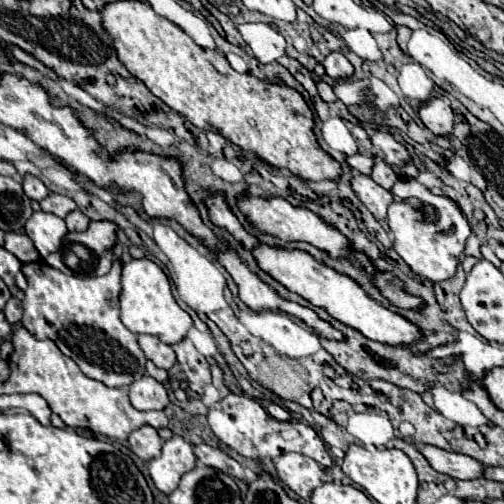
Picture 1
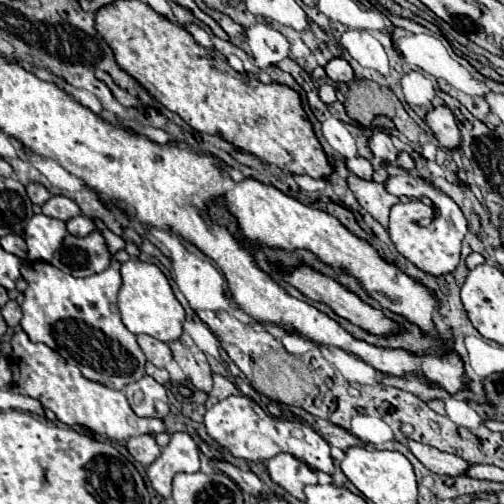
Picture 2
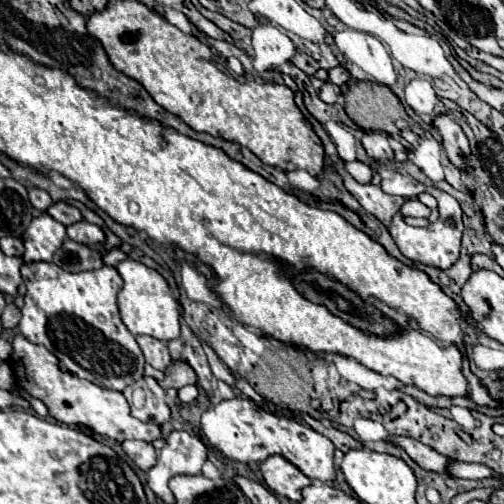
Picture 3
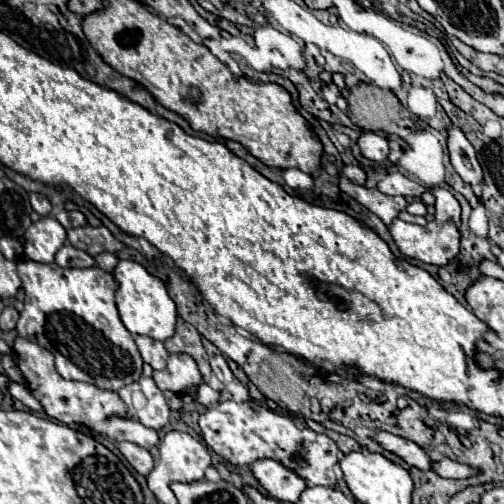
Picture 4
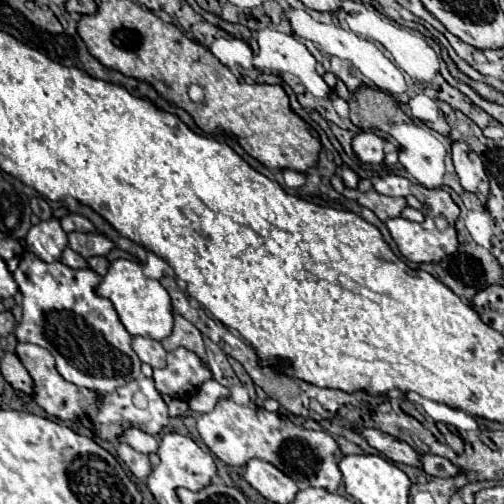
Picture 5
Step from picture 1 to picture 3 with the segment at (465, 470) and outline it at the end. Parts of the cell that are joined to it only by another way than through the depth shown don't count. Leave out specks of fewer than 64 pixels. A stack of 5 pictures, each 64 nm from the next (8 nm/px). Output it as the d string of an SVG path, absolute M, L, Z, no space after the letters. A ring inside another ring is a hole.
M390 436L390 444L392 446L400 446L420 468L424 470L432 470L432 472L444 472L446 464L450 462L450 458L440 456L438 452L434 452L432 448L424 446L418 440L412 438L404 438L404 436Z

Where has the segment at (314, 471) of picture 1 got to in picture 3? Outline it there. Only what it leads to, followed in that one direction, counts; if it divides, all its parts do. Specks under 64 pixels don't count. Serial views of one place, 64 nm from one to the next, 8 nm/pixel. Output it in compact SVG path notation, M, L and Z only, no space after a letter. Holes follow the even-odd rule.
M270 456L260 464L260 472L264 476L266 486L280 494L286 496L294 502L302 500L302 488L310 486L312 480L304 476L296 466L292 466L288 460L282 456Z

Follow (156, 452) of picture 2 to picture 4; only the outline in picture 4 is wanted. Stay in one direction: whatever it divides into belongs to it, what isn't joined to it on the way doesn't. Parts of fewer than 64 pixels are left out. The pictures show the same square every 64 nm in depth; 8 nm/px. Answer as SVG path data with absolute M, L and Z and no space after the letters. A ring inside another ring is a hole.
M120 442L118 450L132 464L132 468L140 476L148 476L148 472L154 468L154 460L152 460L148 450L144 450L144 448L140 448L140 446L132 444L132 442Z

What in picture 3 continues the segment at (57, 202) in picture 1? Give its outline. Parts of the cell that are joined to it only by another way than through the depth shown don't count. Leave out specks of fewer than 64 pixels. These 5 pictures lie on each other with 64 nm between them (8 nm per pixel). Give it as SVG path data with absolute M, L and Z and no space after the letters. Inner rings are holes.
M66 202L52 204L52 206L48 208L48 214L50 214L54 220L58 220L60 224L64 224L64 226L70 226L70 224L82 220L80 210L74 208L74 206L70 206L70 204L66 204Z

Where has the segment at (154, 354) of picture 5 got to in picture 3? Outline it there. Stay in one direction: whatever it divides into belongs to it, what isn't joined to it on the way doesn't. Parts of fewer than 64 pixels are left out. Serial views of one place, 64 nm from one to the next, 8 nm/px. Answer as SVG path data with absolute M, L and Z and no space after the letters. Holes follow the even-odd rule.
M136 336L136 342L142 348L146 362L150 366L154 366L156 370L164 370L172 362L170 352L168 352L164 342L160 342L160 340L152 338L152 336Z

